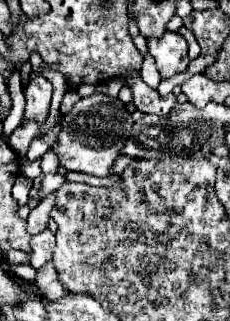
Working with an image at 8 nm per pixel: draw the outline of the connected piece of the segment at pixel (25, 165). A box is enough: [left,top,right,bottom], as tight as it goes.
[20,158,41,179]

